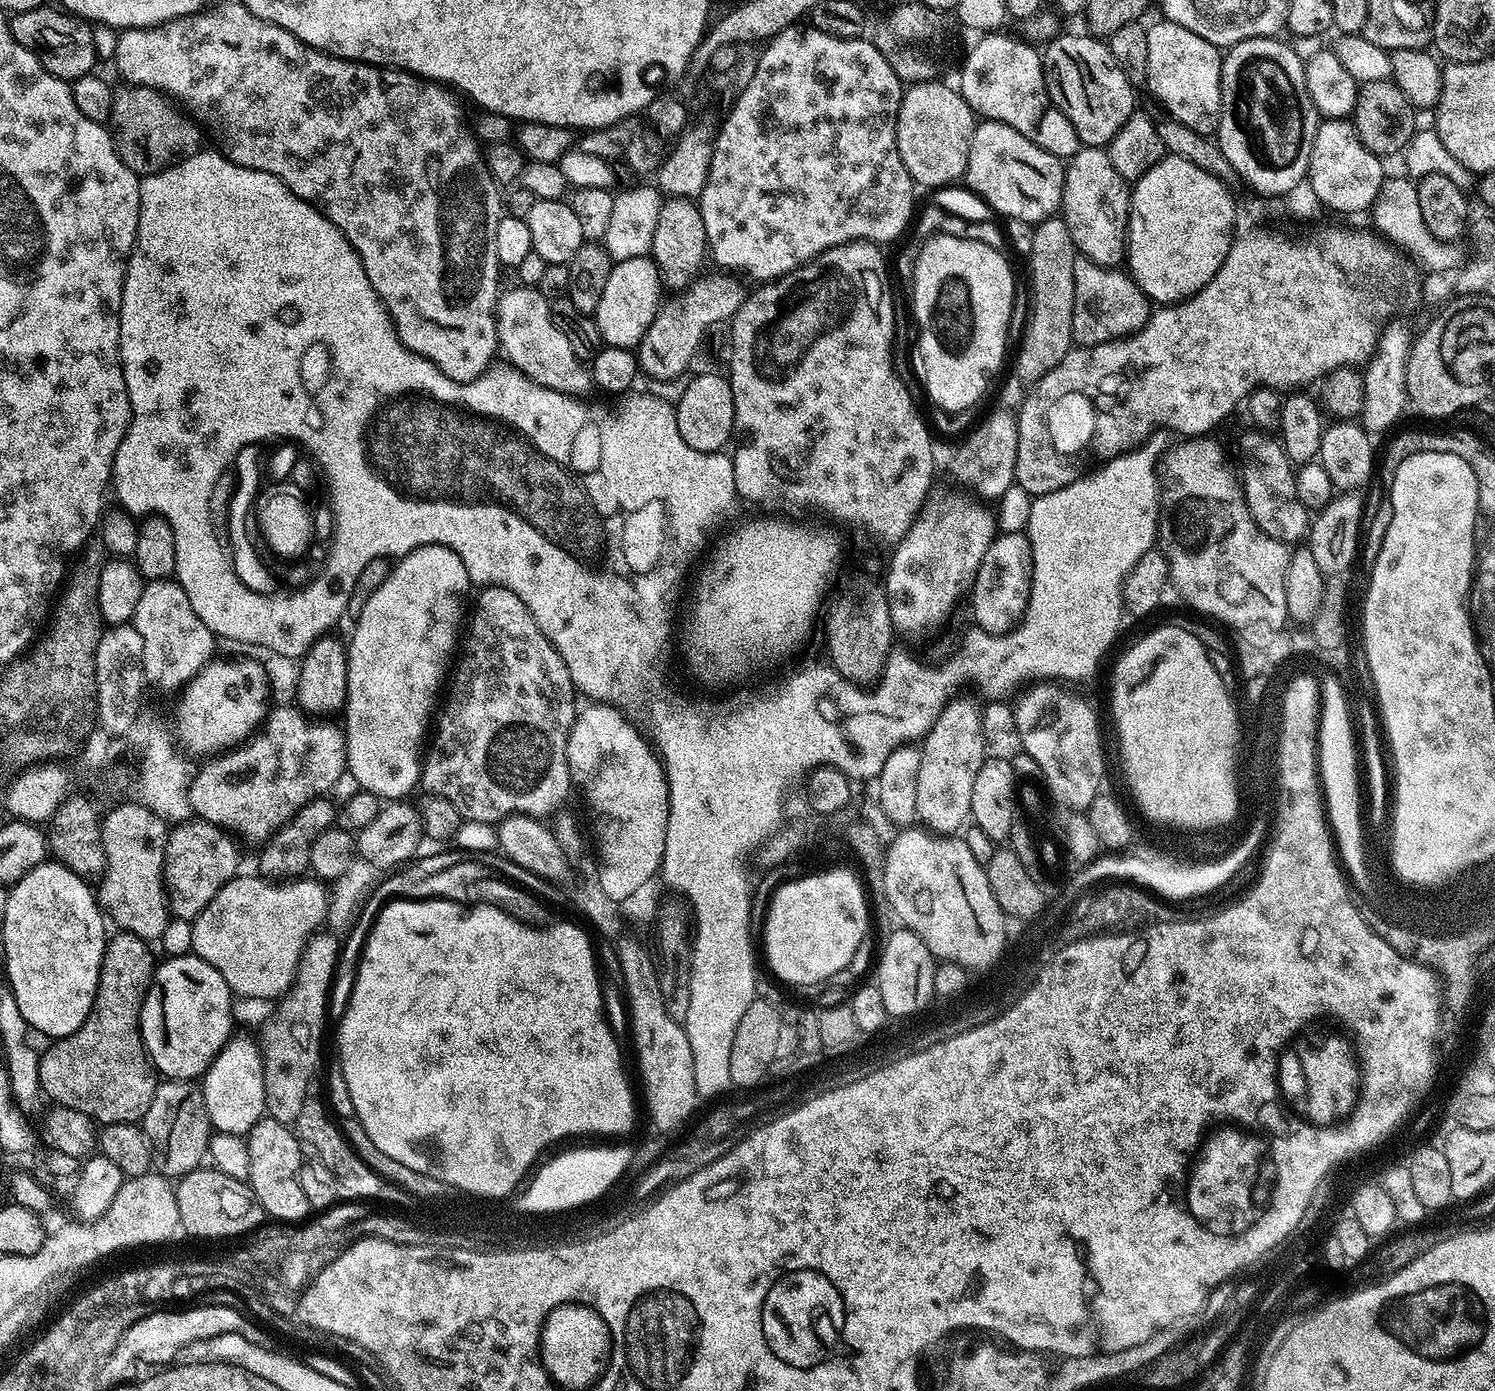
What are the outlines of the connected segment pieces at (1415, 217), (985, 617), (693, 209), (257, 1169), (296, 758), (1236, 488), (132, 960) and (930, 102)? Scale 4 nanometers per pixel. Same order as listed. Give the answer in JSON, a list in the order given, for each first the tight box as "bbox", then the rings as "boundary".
[{"bbox":[1370,175,1466,272],"boundary":[[[1405,175],[1385,177],[1379,194],[1370,209],[1370,217],[1374,220],[1373,227],[1380,232],[1385,239],[1401,247],[1410,256],[1417,260],[1430,272],[1447,272],[1457,270],[1464,266],[1466,256],[1462,245],[1446,243],[1434,238],[1434,234],[1426,229],[1425,218],[1419,208],[1418,194],[1415,183]]]},{"bbox":[970,531,1033,636],"boundary":[[[1025,531],[999,533],[986,550],[970,589],[973,620],[990,635],[1001,636],[1017,626],[1029,602],[1033,574],[1033,550]]]},{"bbox":[650,196,708,289],"boundary":[[[673,196],[665,199],[662,210],[658,210],[658,227],[654,229],[654,242],[650,253],[660,268],[660,279],[665,289],[685,289],[701,275],[700,267],[708,252],[706,226],[702,222],[700,205],[687,196]]]},{"bbox":[246,1115,310,1222],"boundary":[[[265,1115],[248,1131],[246,1139],[250,1146],[250,1174],[247,1183],[252,1185],[252,1193],[258,1198],[265,1213],[276,1222],[303,1221],[310,1209],[300,1185],[302,1155],[293,1129]]]},{"bbox":[190,707,345,839],"boundary":[[[273,707],[258,734],[207,761],[192,779],[190,804],[201,820],[209,820],[233,837],[272,839],[304,806],[323,797],[345,775],[343,727],[319,724],[299,707]]]},{"bbox":[1156,434,1290,624],"boundary":[[[1205,434],[1195,438],[1184,438],[1167,449],[1161,455],[1158,461],[1158,503],[1160,514],[1156,521],[1156,539],[1158,549],[1168,563],[1168,578],[1171,587],[1176,587],[1180,591],[1180,596],[1196,612],[1201,612],[1204,616],[1211,616],[1213,621],[1218,621],[1224,617],[1226,620],[1235,621],[1236,623],[1248,623],[1251,620],[1268,620],[1269,624],[1280,624],[1283,616],[1288,612],[1286,610],[1286,570],[1288,569],[1288,558],[1290,555],[1289,545],[1282,543],[1280,540],[1270,538],[1254,522],[1254,518],[1248,509],[1248,503],[1244,497],[1244,489],[1241,485],[1239,475],[1230,465],[1224,461],[1224,448],[1216,440],[1211,440],[1211,435]]]},{"bbox":[40,930,158,1125],"boundary":[[[120,930],[117,936],[107,941],[100,967],[100,981],[96,991],[96,1001],[82,1026],[74,1034],[53,1039],[52,1044],[40,1056],[40,1086],[45,1097],[52,1099],[53,1105],[69,1108],[81,1116],[90,1116],[97,1125],[134,1124],[143,1121],[146,1110],[154,1098],[158,1083],[152,1061],[144,1050],[144,1040],[140,1036],[140,1011],[152,984],[154,959],[145,941],[134,934]]]},{"bbox":[896,79,978,190],"boundary":[[[939,79],[927,80],[921,84],[911,85],[905,91],[898,118],[896,119],[896,137],[898,138],[898,154],[902,154],[902,162],[911,174],[913,181],[929,190],[937,190],[947,185],[955,185],[968,169],[970,142],[978,123],[978,117],[971,106],[964,101],[955,87],[940,84]]]}]

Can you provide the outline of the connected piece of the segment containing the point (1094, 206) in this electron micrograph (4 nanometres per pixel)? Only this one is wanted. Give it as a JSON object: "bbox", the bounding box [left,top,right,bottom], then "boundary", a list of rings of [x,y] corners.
{"bbox":[1062,146,1130,268],"boundary":[[[1081,146],[1064,169],[1062,219],[1070,230],[1077,253],[1103,268],[1123,265],[1128,251],[1130,184],[1114,170],[1104,148]]]}

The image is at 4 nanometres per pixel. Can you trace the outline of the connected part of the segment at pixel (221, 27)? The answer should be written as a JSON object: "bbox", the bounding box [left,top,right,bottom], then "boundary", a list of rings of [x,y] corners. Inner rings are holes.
{"bbox":[114,2,506,384],"boundary":[[[242,2],[210,8],[194,12],[191,16],[180,16],[177,20],[167,20],[165,24],[156,24],[153,28],[129,28],[121,31],[114,55],[114,63],[116,62],[121,78],[129,85],[152,88],[179,102],[203,125],[207,135],[209,132],[216,139],[215,147],[226,159],[250,170],[274,174],[274,178],[278,178],[291,192],[298,194],[298,198],[315,204],[323,216],[330,218],[330,222],[334,222],[334,226],[342,230],[350,246],[354,246],[366,270],[366,278],[370,278],[370,286],[374,286],[380,301],[388,309],[388,315],[392,317],[392,324],[396,327],[401,342],[411,352],[417,352],[434,362],[434,366],[438,366],[438,370],[442,370],[442,374],[446,374],[446,378],[454,382],[469,384],[478,379],[488,371],[493,363],[492,355],[497,355],[498,352],[496,302],[498,289],[501,287],[499,276],[502,265],[494,246],[494,238],[498,235],[498,222],[506,214],[506,200],[502,195],[501,185],[496,182],[488,168],[481,141],[470,127],[469,121],[468,124],[464,121],[464,108],[456,101],[457,93],[437,81],[413,76],[411,72],[402,72],[399,68],[359,64],[357,60],[343,60],[329,52],[320,52],[294,34],[282,30],[282,26],[274,26],[258,18]]]}

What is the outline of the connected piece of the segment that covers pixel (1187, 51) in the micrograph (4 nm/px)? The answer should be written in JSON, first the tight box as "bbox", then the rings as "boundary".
{"bbox":[1146,19,1221,137],"boundary":[[[1161,19],[1159,24],[1148,29],[1150,62],[1146,88],[1156,95],[1156,100],[1165,108],[1171,119],[1190,126],[1198,134],[1211,137],[1220,124],[1220,66],[1221,49],[1198,38],[1194,30]]]}

